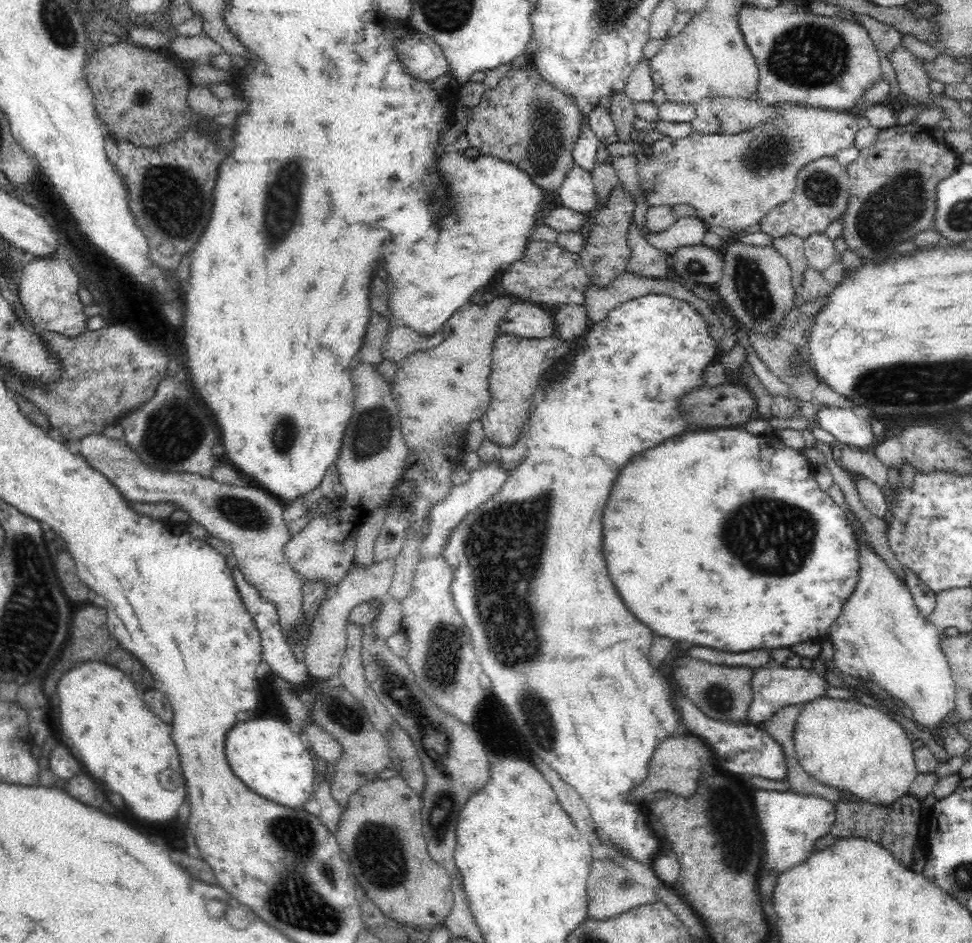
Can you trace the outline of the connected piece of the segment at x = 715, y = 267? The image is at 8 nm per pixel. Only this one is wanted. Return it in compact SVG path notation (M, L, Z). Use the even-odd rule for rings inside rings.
M698 246L678 248L672 256L675 272L694 284L714 288L723 274L723 256L720 250Z

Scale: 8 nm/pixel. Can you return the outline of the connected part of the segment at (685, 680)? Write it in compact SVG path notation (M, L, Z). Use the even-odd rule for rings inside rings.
M680 658L673 666L674 680L685 696L702 714L720 723L747 723L750 704L754 700L752 667L726 667L708 664L696 658Z

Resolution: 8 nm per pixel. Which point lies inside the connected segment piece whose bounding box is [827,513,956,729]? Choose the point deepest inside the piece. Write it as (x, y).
(880, 636)

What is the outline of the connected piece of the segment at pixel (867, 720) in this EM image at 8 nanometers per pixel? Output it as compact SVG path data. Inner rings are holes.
M824 698L805 703L793 732L800 766L820 783L850 790L860 800L894 802L909 794L915 778L914 748L897 718L864 702Z

